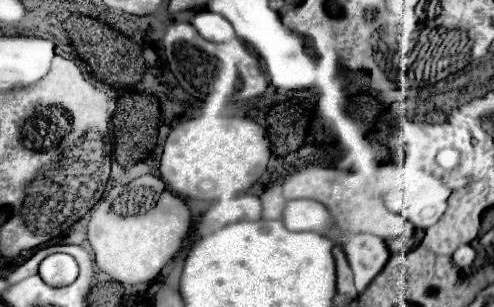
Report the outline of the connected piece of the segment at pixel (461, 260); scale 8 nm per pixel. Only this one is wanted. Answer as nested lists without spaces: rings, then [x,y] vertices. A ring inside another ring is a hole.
[[[470,245],[458,247],[458,249],[454,251],[454,255],[452,255],[452,259],[460,265],[460,269],[468,269],[468,267],[472,265],[474,257],[476,257],[476,251],[474,251]]]

